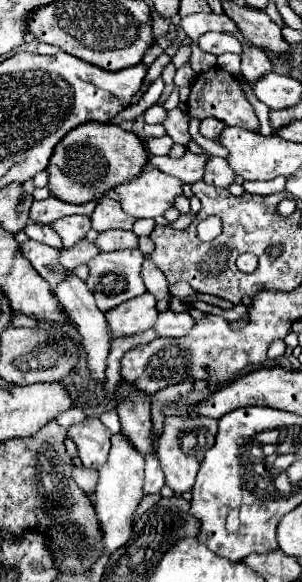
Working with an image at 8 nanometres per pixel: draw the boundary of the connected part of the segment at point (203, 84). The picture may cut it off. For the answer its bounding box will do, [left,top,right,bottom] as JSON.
[186,66,260,132]

